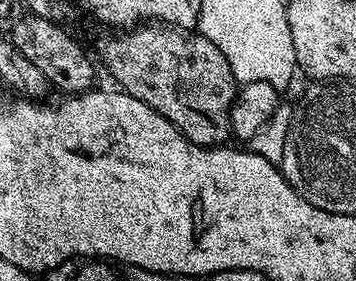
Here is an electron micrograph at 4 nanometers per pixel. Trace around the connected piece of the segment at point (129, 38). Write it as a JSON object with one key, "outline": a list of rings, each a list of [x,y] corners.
{"outline":[[[141,23],[112,35],[101,41],[101,61],[124,92],[159,111],[191,143],[221,147],[230,140],[229,112],[239,83],[211,39],[160,23]]]}

